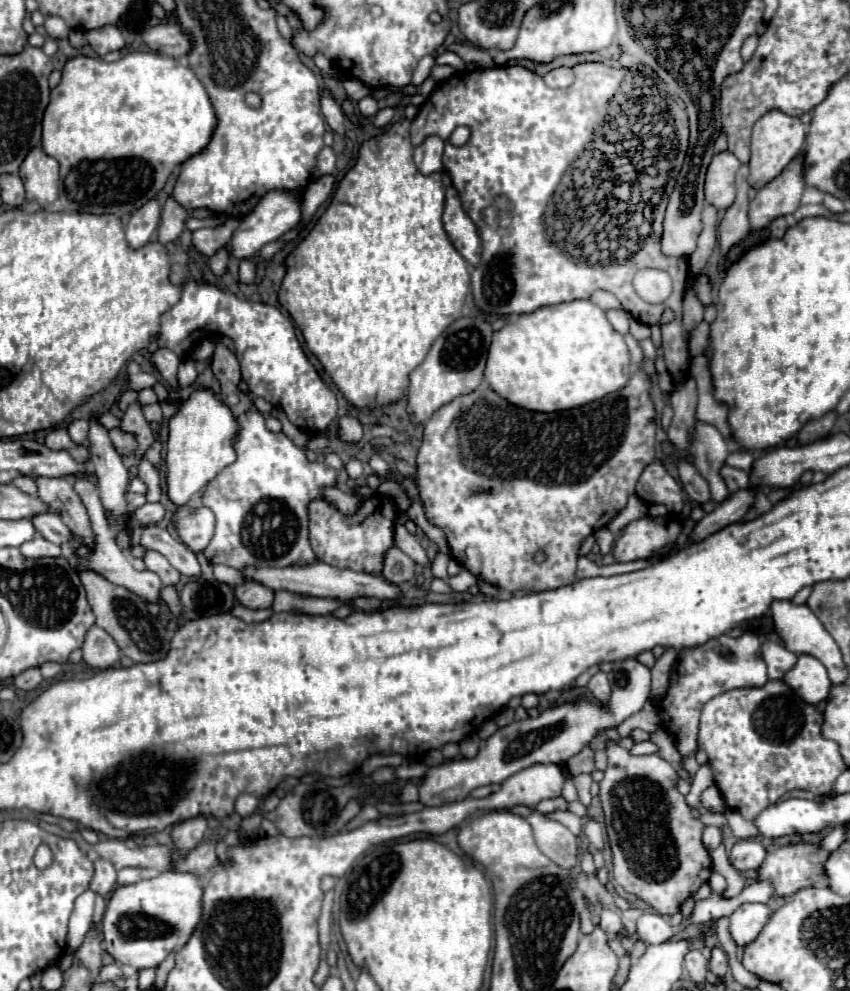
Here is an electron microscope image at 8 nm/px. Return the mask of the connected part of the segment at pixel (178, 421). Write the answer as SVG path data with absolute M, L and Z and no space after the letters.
M200 388L192 392L182 408L178 408L178 412L168 420L168 430L168 496L174 504L182 506L200 494L202 488L220 474L220 470L236 460L234 440L240 432L240 424L232 410L218 400L210 388Z

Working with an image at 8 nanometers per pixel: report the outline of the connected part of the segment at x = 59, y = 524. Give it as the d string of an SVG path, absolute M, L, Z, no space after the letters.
M44 512L42 516L34 516L34 518L30 518L30 520L34 522L36 530L38 530L46 540L50 540L50 542L56 544L56 546L62 546L62 544L66 544L66 542L72 540L70 528L62 522L60 516L56 516L56 514L52 514L52 512Z

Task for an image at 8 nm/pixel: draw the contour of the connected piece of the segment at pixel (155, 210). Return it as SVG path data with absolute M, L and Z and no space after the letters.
M152 198L152 202L146 202L140 210L136 210L136 214L132 214L126 224L126 238L132 248L140 248L152 238L160 222L160 210L162 206L156 198Z

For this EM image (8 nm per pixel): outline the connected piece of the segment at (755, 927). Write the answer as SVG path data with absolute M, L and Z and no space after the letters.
M742 904L730 916L730 934L738 946L752 942L768 922L772 910L768 904Z

